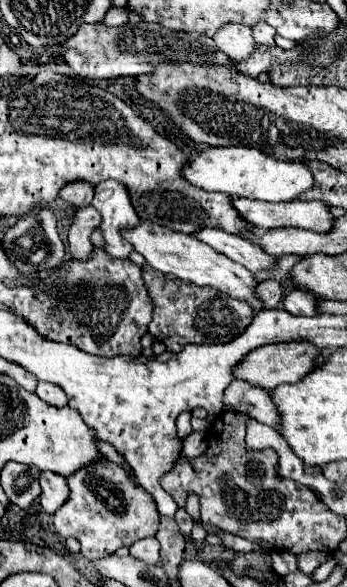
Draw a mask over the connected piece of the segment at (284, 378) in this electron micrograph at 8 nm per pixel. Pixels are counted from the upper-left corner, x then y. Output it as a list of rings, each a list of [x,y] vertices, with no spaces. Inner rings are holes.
[[[309,342],[267,344],[245,356],[245,360],[235,368],[235,378],[247,380],[265,390],[273,390],[279,384],[293,384],[293,382],[301,380],[303,376],[307,376],[307,372],[313,370],[319,356],[323,356],[323,352],[317,346],[311,346]]]

